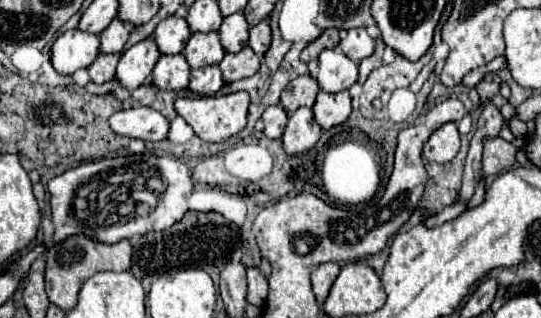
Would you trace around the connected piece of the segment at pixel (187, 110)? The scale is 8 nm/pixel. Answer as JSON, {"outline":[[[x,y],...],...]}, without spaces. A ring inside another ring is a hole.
{"outline":[[[234,92],[228,96],[200,96],[200,98],[178,98],[174,102],[176,112],[192,126],[196,136],[204,142],[226,142],[246,126],[246,114],[250,96],[246,92]]]}

